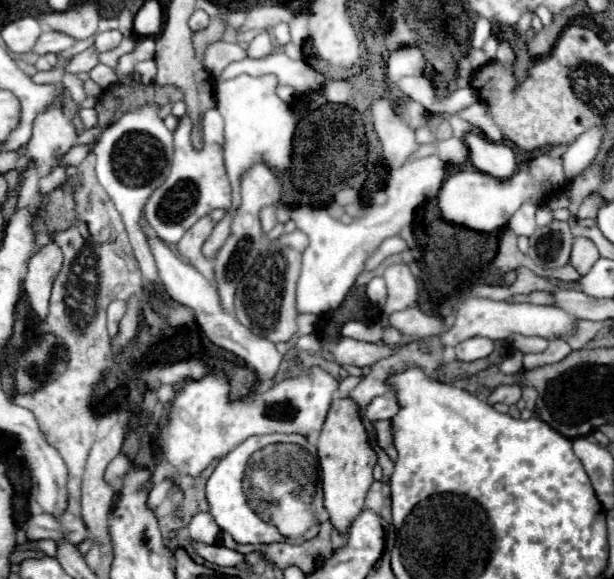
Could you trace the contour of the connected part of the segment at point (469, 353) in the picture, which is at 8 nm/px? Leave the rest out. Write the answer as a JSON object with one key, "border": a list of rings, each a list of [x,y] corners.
{"border":[[[468,338],[454,348],[456,358],[462,362],[474,362],[486,358],[492,350],[494,350],[494,342],[488,338]]]}

